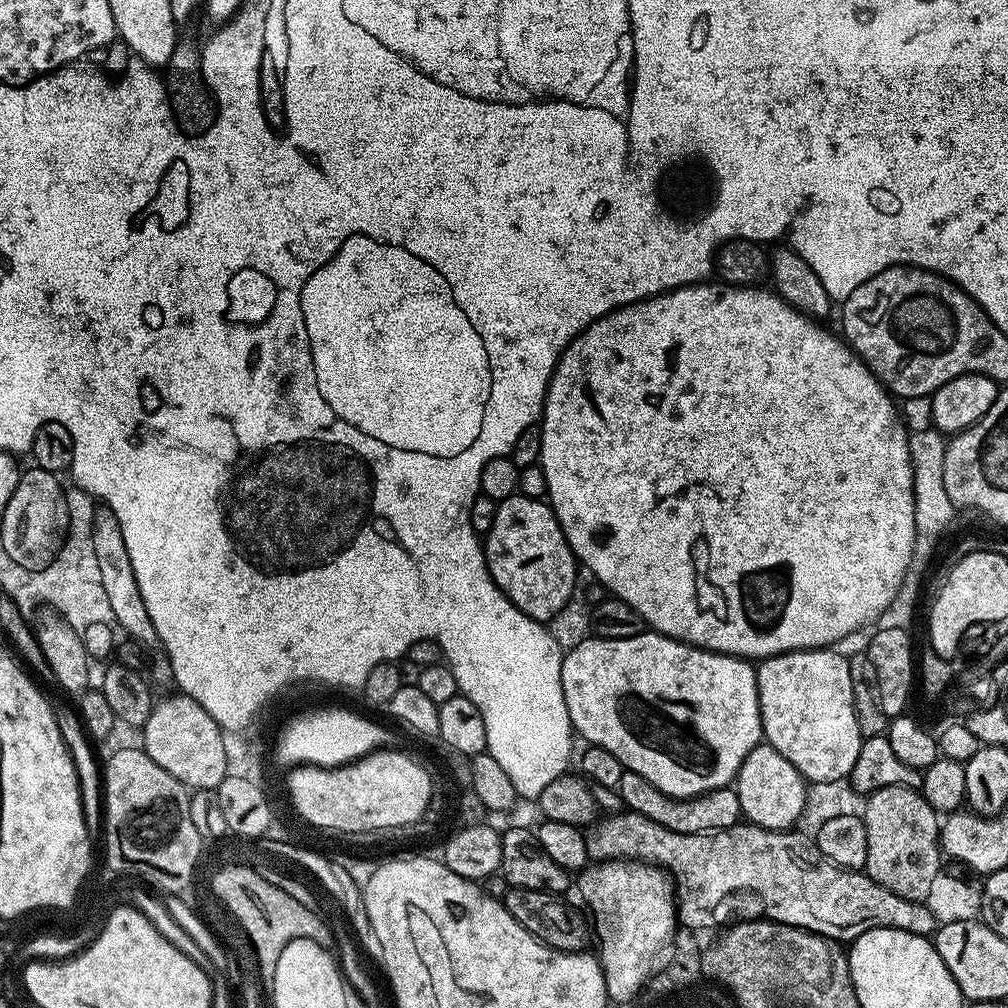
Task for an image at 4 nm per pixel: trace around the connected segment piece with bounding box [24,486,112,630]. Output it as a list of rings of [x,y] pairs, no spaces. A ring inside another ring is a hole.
[[[72,486],[66,491],[66,510],[68,511],[68,536],[60,553],[42,570],[40,576],[24,588],[24,592],[32,592],[39,601],[53,604],[55,611],[62,619],[77,630],[82,630],[94,622],[109,622],[112,620],[110,601],[106,598],[106,589],[102,587],[102,573],[98,570],[98,557],[94,555],[92,541],[92,516],[96,513],[97,505],[86,490]]]

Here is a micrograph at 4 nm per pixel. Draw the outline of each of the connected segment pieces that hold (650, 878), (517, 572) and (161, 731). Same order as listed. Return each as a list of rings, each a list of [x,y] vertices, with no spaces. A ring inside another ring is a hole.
[[[634,860],[596,862],[585,867],[579,876],[580,892],[588,899],[587,911],[594,925],[594,936],[600,939],[598,959],[604,967],[609,1001],[627,1006],[645,987],[644,971],[652,955],[664,943],[667,945],[677,931],[674,881],[663,868]]]
[[[517,494],[499,501],[494,526],[490,526],[486,533],[483,546],[492,581],[502,589],[514,607],[525,612],[530,618],[551,622],[568,601],[573,599],[578,561],[562,534],[562,526],[552,512],[552,505],[543,499]]]
[[[183,694],[168,696],[165,700],[157,699],[152,706],[150,718],[146,718],[142,735],[144,744],[142,750],[166,774],[174,774],[178,782],[182,782],[189,790],[201,788],[217,789],[224,778],[228,776],[225,747],[223,745],[224,732],[220,725],[194,702],[194,698]]]

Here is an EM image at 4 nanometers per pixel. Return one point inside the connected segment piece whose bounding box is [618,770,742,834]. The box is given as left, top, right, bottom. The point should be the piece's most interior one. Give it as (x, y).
(719, 809)

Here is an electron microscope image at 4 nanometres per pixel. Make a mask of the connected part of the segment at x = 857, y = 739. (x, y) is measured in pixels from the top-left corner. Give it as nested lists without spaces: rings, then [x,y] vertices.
[[[807,648],[767,656],[755,665],[763,739],[771,748],[778,750],[782,758],[789,760],[801,772],[805,781],[812,784],[851,777],[854,762],[858,762],[862,737],[858,730],[858,718],[854,714],[848,661],[842,654],[833,652],[832,648]]]

